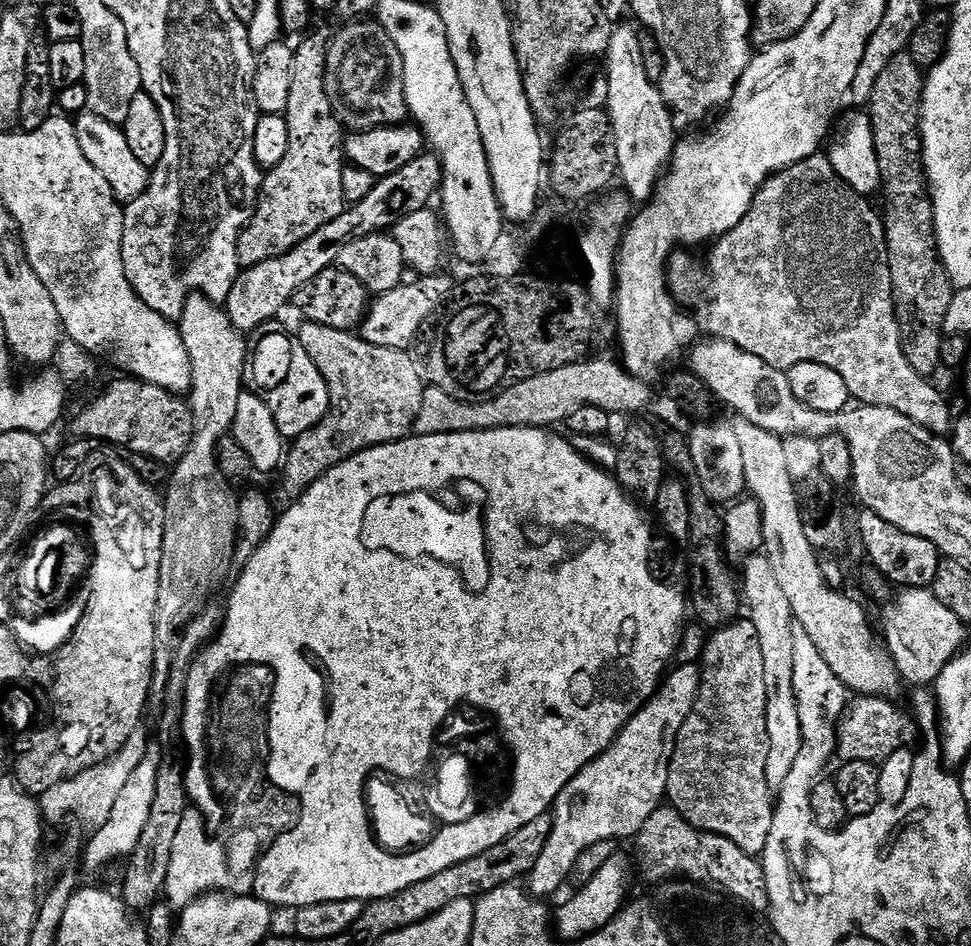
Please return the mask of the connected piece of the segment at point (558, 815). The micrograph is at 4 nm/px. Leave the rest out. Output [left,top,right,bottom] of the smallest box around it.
[526,664,700,898]

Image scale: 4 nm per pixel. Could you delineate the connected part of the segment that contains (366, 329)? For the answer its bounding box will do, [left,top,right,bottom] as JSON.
[358,275,453,352]

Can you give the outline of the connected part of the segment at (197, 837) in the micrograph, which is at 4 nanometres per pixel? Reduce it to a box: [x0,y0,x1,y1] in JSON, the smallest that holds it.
[162,806,234,910]

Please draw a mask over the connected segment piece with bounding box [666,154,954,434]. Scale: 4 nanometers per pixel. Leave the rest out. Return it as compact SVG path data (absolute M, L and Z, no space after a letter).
M817 154L806 158L802 162L798 162L794 166L784 168L781 172L776 173L770 179L765 182L758 190L758 194L754 198L754 202L750 206L750 210L744 218L732 230L730 230L725 236L719 237L711 245L712 253L708 256L708 268L703 268L694 257L691 256L691 251L677 250L672 253L668 258L668 267L666 269L666 275L668 278L668 291L672 293L672 299L676 301L677 305L681 309L691 310L696 318L696 327L705 337L714 340L725 340L726 342L734 342L734 346L738 346L743 352L749 352L754 354L754 358L762 358L762 362L766 362L770 366L775 368L783 368L785 370L798 366L802 362L814 362L815 364L821 364L822 366L830 366L830 370L838 370L838 374L842 374L842 379L846 382L848 387L848 395L853 401L859 402L864 406L871 406L873 408L889 408L890 410L898 410L898 414L906 414L906 418L910 418L914 422L918 422L918 426L926 426L928 430L937 434L948 434L952 431L952 425L954 423L954 411L948 405L948 400L939 392L938 389L932 385L931 379L919 376L914 370L914 366L910 366L910 362L906 362L906 354L902 350L902 338L900 337L900 323L896 317L896 303L892 297L892 279L890 278L890 262L888 261L888 243L886 242L886 234L884 233L884 222L879 211L876 212L872 209L873 201L866 196L859 196L858 193L852 189L849 184L843 180L838 173L834 170L834 166L828 161L827 155Z

